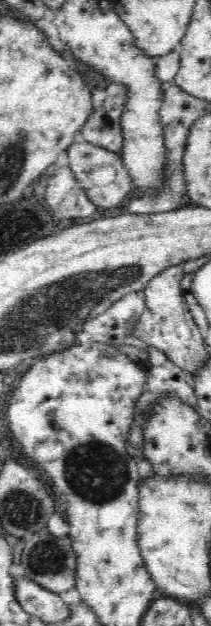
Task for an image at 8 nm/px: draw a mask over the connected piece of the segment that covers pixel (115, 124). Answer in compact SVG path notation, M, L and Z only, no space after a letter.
M110 82L106 92L108 92L108 98L104 100L102 108L88 117L80 131L86 142L120 154L123 147L121 114L126 102L127 88Z

